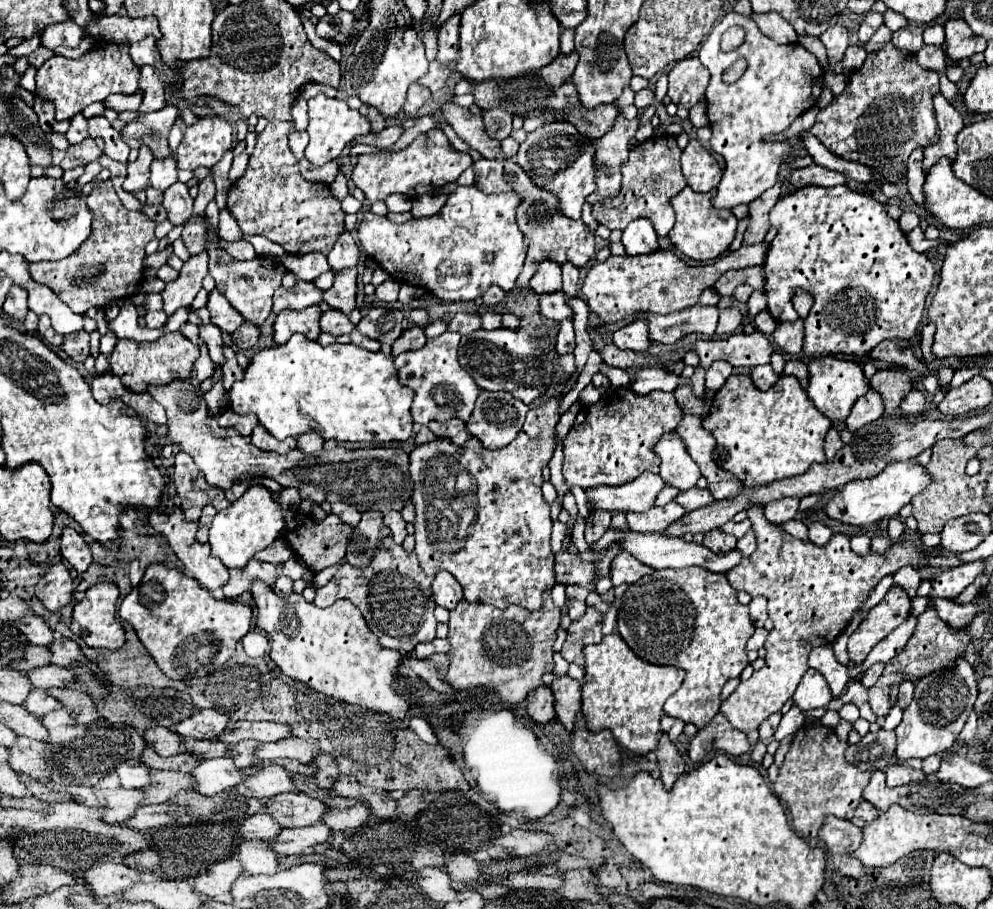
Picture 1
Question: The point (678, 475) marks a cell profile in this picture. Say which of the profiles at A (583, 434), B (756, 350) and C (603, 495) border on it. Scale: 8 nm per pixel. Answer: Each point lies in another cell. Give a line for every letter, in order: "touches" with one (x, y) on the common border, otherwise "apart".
A: touches (656, 451)
B: apart
C: touches (664, 479)

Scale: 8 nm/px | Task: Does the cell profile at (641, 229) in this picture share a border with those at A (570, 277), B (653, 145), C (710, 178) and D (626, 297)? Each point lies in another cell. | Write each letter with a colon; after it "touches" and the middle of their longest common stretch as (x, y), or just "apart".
A: apart
B: touches (646, 218)
C: apart
D: touches (642, 253)

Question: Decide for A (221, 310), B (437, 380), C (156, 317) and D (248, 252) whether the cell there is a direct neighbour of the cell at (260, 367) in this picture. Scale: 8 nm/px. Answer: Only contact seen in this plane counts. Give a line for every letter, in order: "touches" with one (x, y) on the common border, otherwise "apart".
A: apart
B: touches (408, 388)
C: apart
D: apart

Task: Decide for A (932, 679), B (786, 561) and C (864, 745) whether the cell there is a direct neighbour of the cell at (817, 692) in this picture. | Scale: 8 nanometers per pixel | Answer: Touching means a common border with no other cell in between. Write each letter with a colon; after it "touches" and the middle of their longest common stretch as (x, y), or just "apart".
A: apart
B: touches (799, 682)
C: apart

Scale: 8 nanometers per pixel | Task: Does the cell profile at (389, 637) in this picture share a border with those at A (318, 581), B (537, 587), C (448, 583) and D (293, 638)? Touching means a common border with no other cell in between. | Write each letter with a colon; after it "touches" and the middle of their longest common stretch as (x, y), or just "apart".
A: touches (332, 577)
B: touches (420, 565)
C: touches (432, 593)
D: touches (364, 620)

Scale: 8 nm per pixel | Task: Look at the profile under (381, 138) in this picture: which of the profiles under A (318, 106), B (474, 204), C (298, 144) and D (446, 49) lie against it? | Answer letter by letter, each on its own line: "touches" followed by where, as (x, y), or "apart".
A: touches (361, 135)
B: apart
C: apart
D: apart

